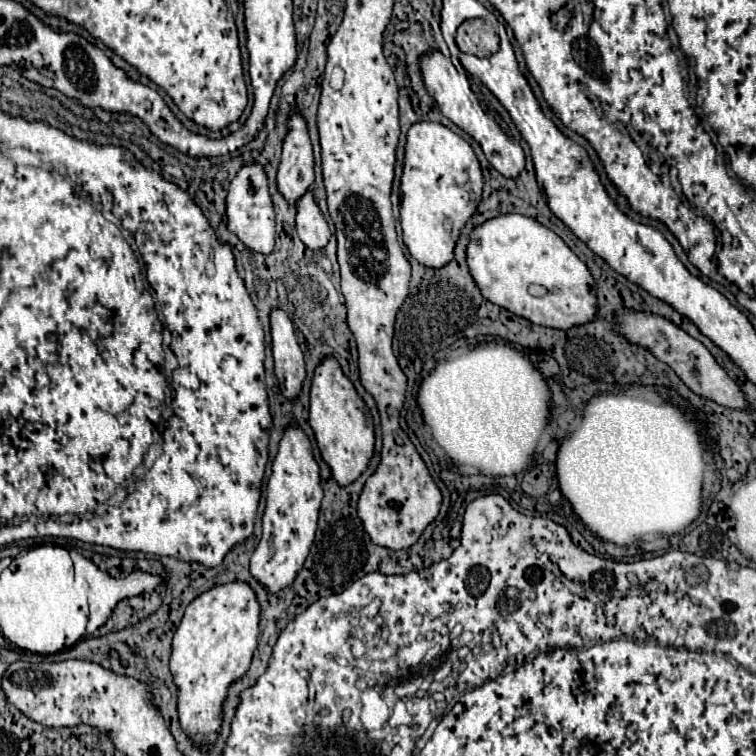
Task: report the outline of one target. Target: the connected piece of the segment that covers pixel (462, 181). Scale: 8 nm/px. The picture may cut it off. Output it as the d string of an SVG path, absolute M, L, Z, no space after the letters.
M435 121L411 125L401 175L401 227L407 249L421 265L439 267L451 261L459 231L479 205L481 187L477 155L461 135Z

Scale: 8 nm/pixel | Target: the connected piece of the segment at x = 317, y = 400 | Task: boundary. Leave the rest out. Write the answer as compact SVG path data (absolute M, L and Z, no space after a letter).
M325 357L313 373L311 385L311 409L309 409L309 425L315 431L317 445L321 449L323 459L329 463L333 479L339 485L353 483L365 469L373 455L373 419L367 411L365 401L343 373L339 361L335 357Z

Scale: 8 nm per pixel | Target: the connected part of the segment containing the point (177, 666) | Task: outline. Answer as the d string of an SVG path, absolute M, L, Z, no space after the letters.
M243 581L215 585L195 597L173 637L171 673L179 687L179 719L197 747L209 747L221 725L221 705L229 685L241 679L257 647L261 607L255 591Z

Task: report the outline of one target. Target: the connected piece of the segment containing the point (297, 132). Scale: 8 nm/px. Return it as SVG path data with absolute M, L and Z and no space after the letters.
M291 111L277 173L279 191L289 203L297 203L297 199L313 185L313 165L313 145L309 139L307 121L301 113Z

